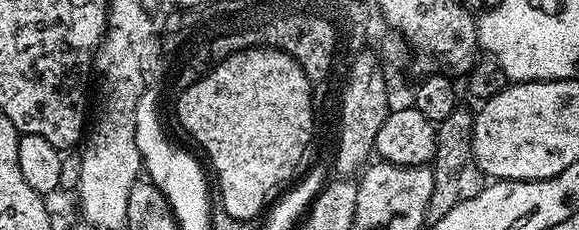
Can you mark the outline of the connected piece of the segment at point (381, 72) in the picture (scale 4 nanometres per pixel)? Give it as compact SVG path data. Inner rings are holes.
M360 51L348 64L350 77L342 92L342 125L338 128L338 157L334 160L338 171L335 173L342 178L353 177L371 159L376 134L380 134L380 126L384 126L392 111L390 96L386 93L386 66L383 57L374 52Z

